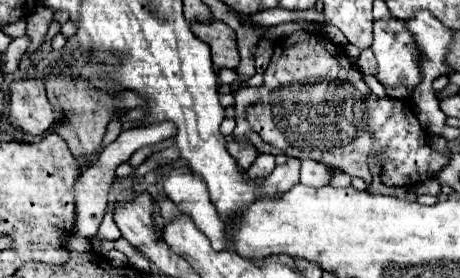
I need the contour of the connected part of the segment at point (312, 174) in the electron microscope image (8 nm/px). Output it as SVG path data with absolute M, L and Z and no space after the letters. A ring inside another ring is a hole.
M301 160L299 182L305 186L325 186L329 184L329 168L325 168L321 162L315 160Z

